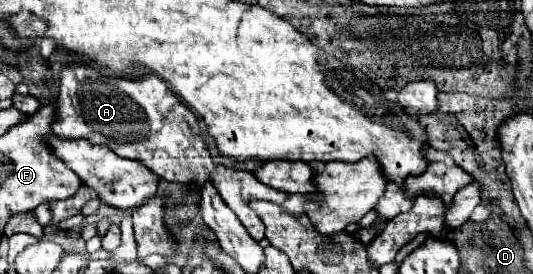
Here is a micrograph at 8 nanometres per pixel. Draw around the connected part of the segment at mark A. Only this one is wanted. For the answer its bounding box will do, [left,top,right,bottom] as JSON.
[52,64,322,240]

